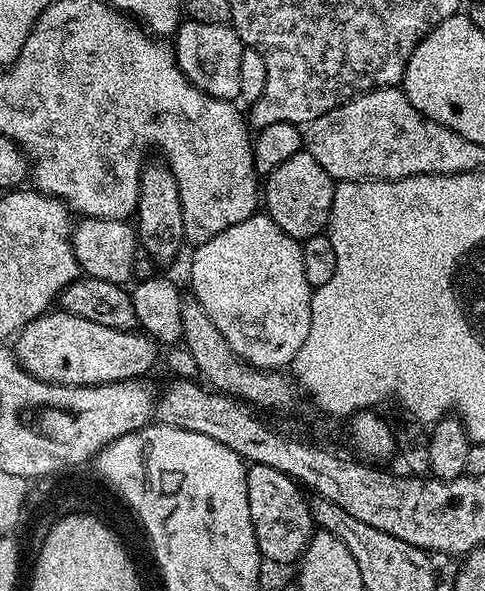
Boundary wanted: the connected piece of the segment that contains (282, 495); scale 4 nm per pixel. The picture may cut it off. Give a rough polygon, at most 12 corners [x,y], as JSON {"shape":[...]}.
{"shape":[[253,464],[250,522],[261,557],[295,565],[314,531],[301,485]]}

